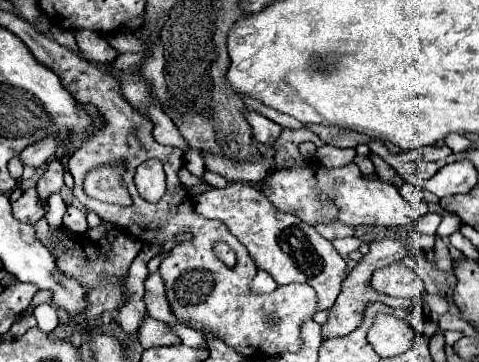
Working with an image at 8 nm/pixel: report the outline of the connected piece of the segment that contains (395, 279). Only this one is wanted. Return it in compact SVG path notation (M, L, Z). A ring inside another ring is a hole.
M389 264L377 268L371 278L371 286L379 294L389 294L395 298L415 298L425 290L421 278L403 264Z

